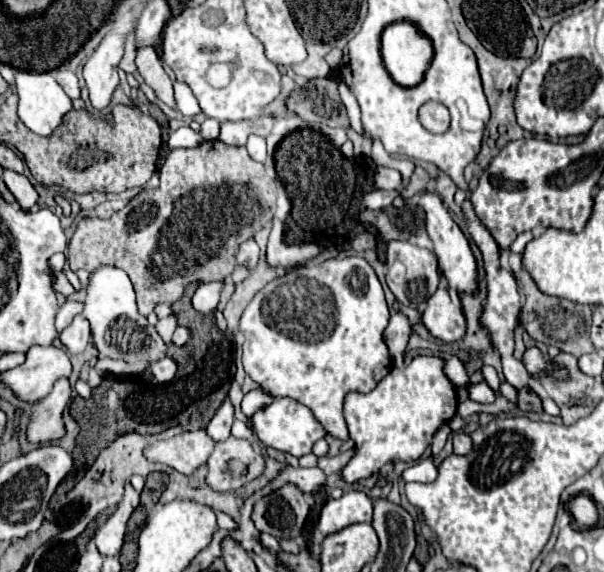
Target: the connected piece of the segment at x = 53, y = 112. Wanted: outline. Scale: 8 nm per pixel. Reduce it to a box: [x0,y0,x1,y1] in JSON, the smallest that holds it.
[16,73,72,137]

